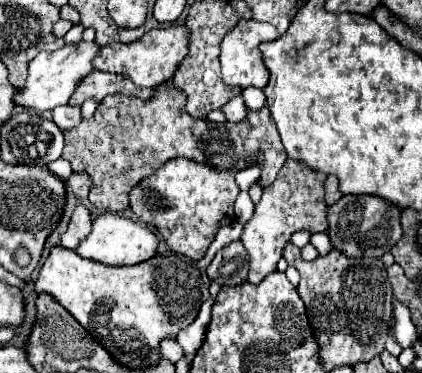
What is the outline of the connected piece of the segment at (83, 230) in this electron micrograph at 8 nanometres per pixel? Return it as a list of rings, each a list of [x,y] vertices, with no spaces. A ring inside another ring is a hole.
[[[79,204],[75,210],[73,210],[73,216],[69,220],[69,226],[67,226],[67,232],[61,236],[61,244],[69,250],[75,250],[75,246],[91,232],[91,212]]]

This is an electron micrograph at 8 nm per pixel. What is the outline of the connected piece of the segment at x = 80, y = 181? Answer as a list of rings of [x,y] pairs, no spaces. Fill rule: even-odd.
[[[72,172],[67,179],[67,186],[75,194],[75,198],[87,198],[89,178],[85,176],[85,172]]]

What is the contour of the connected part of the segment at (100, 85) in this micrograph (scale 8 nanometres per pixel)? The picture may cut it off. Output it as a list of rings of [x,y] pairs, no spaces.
[[[93,70],[87,78],[83,78],[83,84],[77,86],[69,104],[81,106],[87,98],[101,102],[109,94],[123,94],[123,96],[135,96],[135,98],[141,98],[141,100],[149,100],[155,94],[155,88],[141,88],[141,86],[131,84],[131,80],[127,80],[119,74]]]

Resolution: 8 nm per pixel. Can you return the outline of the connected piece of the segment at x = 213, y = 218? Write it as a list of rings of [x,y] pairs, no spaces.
[[[175,158],[163,164],[153,176],[141,180],[129,194],[131,210],[139,222],[161,232],[173,252],[201,260],[221,226],[235,222],[233,204],[239,196],[235,172],[219,172],[207,164]]]

